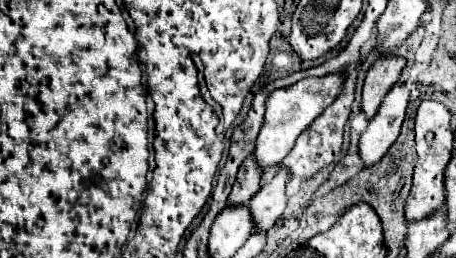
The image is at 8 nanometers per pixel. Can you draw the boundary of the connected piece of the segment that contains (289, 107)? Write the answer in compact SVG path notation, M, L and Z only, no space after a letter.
M343 74L323 76L323 78L305 78L287 88L273 90L269 94L269 98L265 102L265 122L255 140L255 152L253 152L253 158L263 172L281 164L283 158L295 146L295 140L299 138L299 134L305 132L327 106L333 104L333 100L337 98L337 94L341 90L343 78L345 78Z

